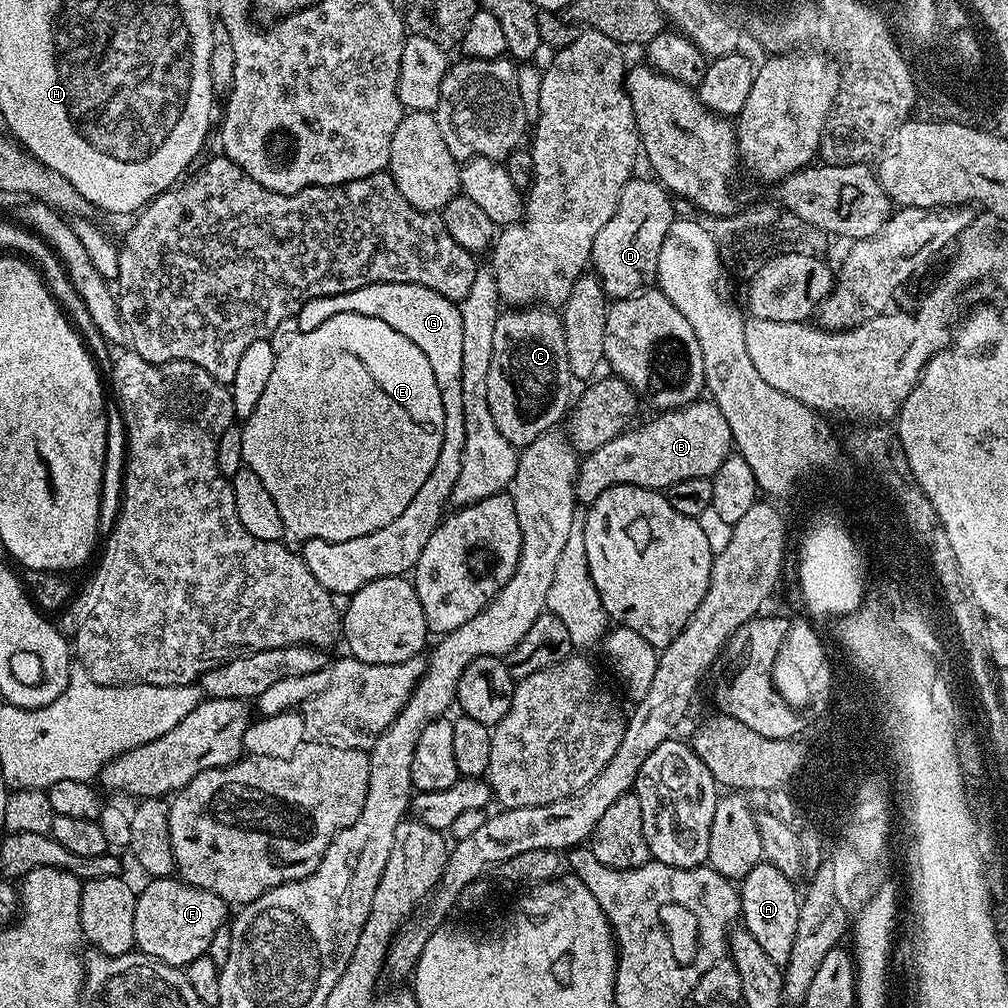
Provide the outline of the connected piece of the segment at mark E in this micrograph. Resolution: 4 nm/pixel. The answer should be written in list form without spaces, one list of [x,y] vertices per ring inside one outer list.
[[[339,312],[334,314],[334,318],[326,318],[326,322],[314,326],[314,330],[297,331],[295,335],[284,345],[279,345],[266,390],[262,390],[258,406],[254,406],[254,410],[243,421],[244,429],[240,432],[242,464],[261,479],[262,486],[274,500],[278,517],[288,536],[297,536],[300,542],[328,540],[332,544],[346,542],[350,538],[362,538],[374,530],[382,530],[382,526],[390,526],[390,522],[394,522],[394,518],[398,518],[398,514],[402,514],[402,510],[414,502],[414,494],[418,494],[422,482],[430,478],[430,470],[434,470],[434,462],[438,462],[444,433],[444,411],[438,378],[434,378],[430,358],[426,358],[426,354],[422,354],[422,350],[418,350],[418,346],[414,346],[406,334],[398,334],[394,326],[386,326],[382,318],[366,318],[366,314],[357,312]]]

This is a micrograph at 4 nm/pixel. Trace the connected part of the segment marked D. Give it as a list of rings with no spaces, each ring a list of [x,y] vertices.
[[[647,179],[628,181],[614,210],[614,218],[610,218],[610,222],[598,230],[598,238],[594,238],[590,264],[612,300],[625,300],[627,296],[645,291],[655,281],[658,254],[674,219],[674,200],[668,189],[655,179]]]

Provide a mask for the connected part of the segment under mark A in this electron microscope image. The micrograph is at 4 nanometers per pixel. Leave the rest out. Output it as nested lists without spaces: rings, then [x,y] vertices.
[[[761,862],[739,881],[740,911],[742,924],[754,942],[766,950],[770,962],[783,966],[790,958],[790,950],[794,947],[794,933],[798,931],[798,910],[801,897],[797,885],[782,870],[778,870],[775,862]]]

